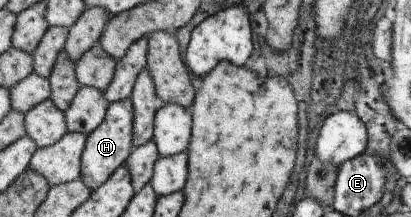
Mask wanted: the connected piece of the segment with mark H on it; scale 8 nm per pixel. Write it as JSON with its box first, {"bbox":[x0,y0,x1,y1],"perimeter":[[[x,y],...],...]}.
{"bbox":[80,98,133,191],"perimeter":[[[130,98],[113,101],[108,104],[105,116],[87,136],[83,152],[80,156],[80,176],[91,191],[107,180],[126,161],[133,146],[132,137],[132,104]]]}

